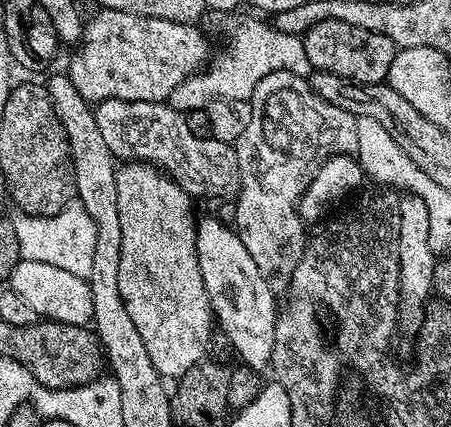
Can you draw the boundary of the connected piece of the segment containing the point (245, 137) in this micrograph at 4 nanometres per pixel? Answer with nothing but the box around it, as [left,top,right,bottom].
[234,71,357,278]

